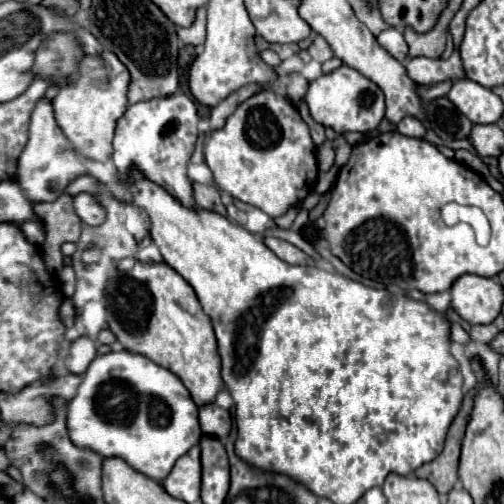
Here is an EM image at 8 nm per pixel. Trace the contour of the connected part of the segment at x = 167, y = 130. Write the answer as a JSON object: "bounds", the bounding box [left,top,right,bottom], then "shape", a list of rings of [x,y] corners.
{"bounds":[114,93,198,205],"shape":[[[176,93],[170,97],[132,103],[118,119],[114,131],[114,165],[122,177],[130,165],[136,165],[150,181],[164,187],[184,205],[194,205],[192,185],[186,177],[186,163],[194,151],[198,135],[198,113],[190,97]]]}

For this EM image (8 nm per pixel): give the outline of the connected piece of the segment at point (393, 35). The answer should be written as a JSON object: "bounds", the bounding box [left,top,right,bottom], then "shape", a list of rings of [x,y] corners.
{"bounds":[376,27,408,61],"shape":[[[390,27],[390,29],[382,31],[376,39],[378,39],[380,47],[382,47],[382,49],[386,49],[394,59],[404,61],[404,59],[408,57],[408,45],[406,45],[406,41],[404,41],[402,31],[398,31],[398,29]]]}

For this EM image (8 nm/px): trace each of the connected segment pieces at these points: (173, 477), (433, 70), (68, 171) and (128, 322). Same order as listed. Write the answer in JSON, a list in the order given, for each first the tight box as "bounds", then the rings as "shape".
[{"bounds":[162,447,202,503],"shape":[[[192,447],[186,455],[182,455],[166,481],[162,483],[164,489],[186,503],[194,503],[200,499],[200,477],[202,477],[202,465],[200,465],[200,447]]]},{"bounds":[406,51,464,85],"shape":[[[458,51],[450,55],[450,59],[430,59],[430,57],[414,57],[406,63],[408,77],[420,85],[438,85],[442,81],[464,79],[464,67]]]},{"bounds":[16,97,86,203],"shape":[[[42,97],[38,99],[32,119],[30,119],[30,139],[18,159],[16,181],[26,191],[26,197],[34,203],[38,201],[54,201],[64,193],[64,187],[78,175],[86,175],[82,161],[78,159],[74,147],[70,145],[68,137],[62,133],[60,125],[54,119],[52,101]]]},{"bounds":[106,261,224,405],"shape":[[[136,261],[132,269],[122,275],[122,281],[114,281],[114,285],[106,285],[106,311],[108,311],[108,327],[116,335],[116,339],[124,345],[124,349],[142,353],[156,365],[162,365],[176,373],[186,389],[190,391],[194,403],[206,405],[214,403],[214,397],[220,389],[224,389],[220,379],[220,357],[216,353],[216,337],[210,325],[210,319],[204,315],[194,289],[166,263],[140,263]]]}]

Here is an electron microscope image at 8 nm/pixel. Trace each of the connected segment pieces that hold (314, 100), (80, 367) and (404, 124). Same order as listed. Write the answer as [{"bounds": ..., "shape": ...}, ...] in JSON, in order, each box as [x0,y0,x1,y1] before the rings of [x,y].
[{"bounds":[306,65,386,135],"shape":[[[342,65],[310,81],[306,91],[306,105],[316,123],[324,127],[332,127],[338,135],[350,131],[358,131],[358,133],[374,131],[386,111],[384,93],[378,89],[378,85],[348,65]]]},{"bounds":[64,337,96,373],"shape":[[[78,337],[70,343],[68,355],[64,359],[64,365],[70,373],[84,373],[90,365],[90,361],[96,357],[96,341],[90,337]]]},{"bounds":[398,117,424,137],"shape":[[[404,117],[398,123],[398,131],[402,135],[408,135],[408,137],[424,137],[424,127],[416,117]]]}]

